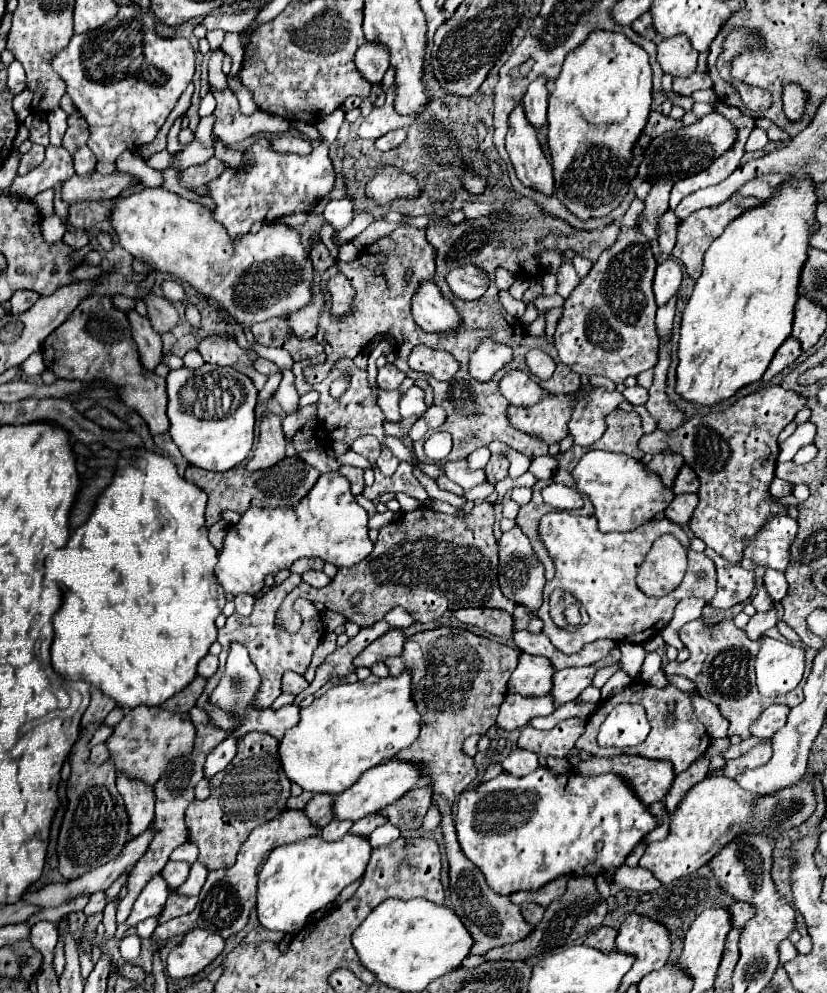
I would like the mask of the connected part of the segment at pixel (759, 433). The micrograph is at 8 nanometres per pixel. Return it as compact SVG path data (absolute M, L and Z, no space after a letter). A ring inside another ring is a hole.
M765 387L739 399L725 411L697 415L685 423L685 465L689 465L701 481L701 501L689 521L689 529L695 537L705 541L707 547L715 549L729 563L739 565L743 559L743 547L755 539L759 527L767 523L769 515L787 515L787 505L775 503L769 493L769 485L775 477L777 467L777 437L787 423L793 421L797 411L803 409L803 397L783 387Z

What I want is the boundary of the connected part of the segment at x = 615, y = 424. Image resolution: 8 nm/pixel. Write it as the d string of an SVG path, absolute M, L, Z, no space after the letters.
M613 411L607 417L607 433L601 441L593 445L593 449L605 449L613 453L627 453L633 459L641 459L643 451L639 451L637 443L643 431L641 431L641 417L635 411Z

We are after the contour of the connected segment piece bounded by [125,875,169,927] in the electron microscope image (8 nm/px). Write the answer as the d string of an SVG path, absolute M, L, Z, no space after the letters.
M155 875L147 883L147 887L141 891L139 899L133 905L131 915L125 921L125 925L127 927L135 927L139 921L143 921L147 917L153 917L153 915L159 915L163 911L163 907L165 907L167 897L169 897L169 887L167 887L165 879Z

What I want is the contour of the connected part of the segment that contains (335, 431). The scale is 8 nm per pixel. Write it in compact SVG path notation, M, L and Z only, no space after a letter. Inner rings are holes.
M340 359L325 380L311 387L309 383L305 383L305 379L303 379L303 375L301 375L301 371L305 369L305 365L309 365L309 363L297 363L295 369L293 369L293 373L295 373L295 389L297 389L299 395L309 393L311 389L319 391L319 399L317 399L317 431L315 431L317 441L319 441L321 445L333 443L333 441L341 441L341 443L345 443L345 445L351 449L351 445L353 445L353 441L355 441L357 437L367 435L367 433L369 433L369 435L375 435L377 441L381 443L381 455L379 455L377 465L383 475L391 477L391 475L395 473L397 465L399 465L399 459L397 459L397 457L387 449L387 445L385 445L385 431L383 431L385 415L383 415L383 411L379 409L379 405L377 405L377 401L375 401L375 397L373 397L371 385L369 385L369 381L367 381L367 371L355 367L355 363L353 363L351 359ZM343 374L349 374L351 376L351 387L347 389L345 395L341 395L339 399L333 399L333 397L329 395L329 383L332 383L335 378Z

